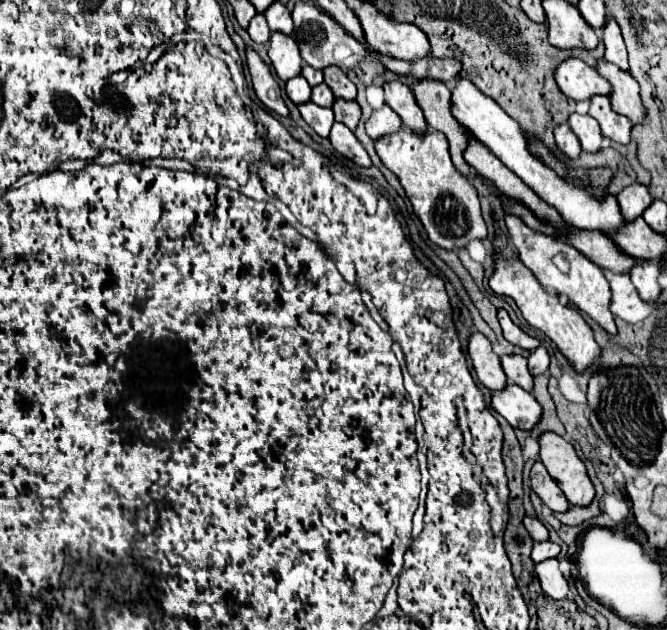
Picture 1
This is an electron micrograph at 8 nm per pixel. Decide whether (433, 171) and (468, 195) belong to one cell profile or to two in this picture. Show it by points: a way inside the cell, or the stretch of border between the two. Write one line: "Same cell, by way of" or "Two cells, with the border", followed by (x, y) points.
Same cell, by way of (447, 184)

